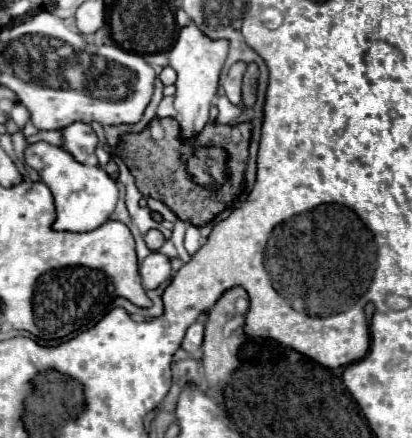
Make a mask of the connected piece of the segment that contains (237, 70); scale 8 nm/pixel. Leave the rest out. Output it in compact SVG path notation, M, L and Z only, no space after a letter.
M237 61L235 65L231 65L229 75L227 75L225 83L223 83L225 95L227 95L229 101L235 103L235 105L241 105L241 81L243 81L245 69L247 69L247 63L245 63L245 61Z

